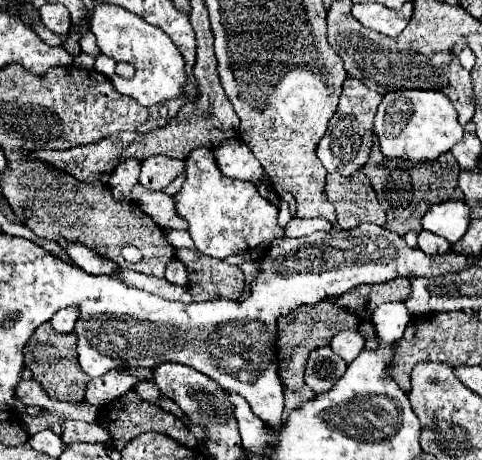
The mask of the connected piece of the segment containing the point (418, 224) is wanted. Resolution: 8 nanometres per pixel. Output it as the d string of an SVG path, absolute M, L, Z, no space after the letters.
M378 140L372 146L370 158L362 172L370 178L372 188L378 194L378 200L382 208L386 210L386 228L390 232L396 232L404 236L406 232L422 232L422 216L432 204L454 200L454 198L464 198L462 190L458 188L458 172L460 166L454 160L452 152L442 154L440 158L432 162L410 162L410 160L386 160L378 148Z

